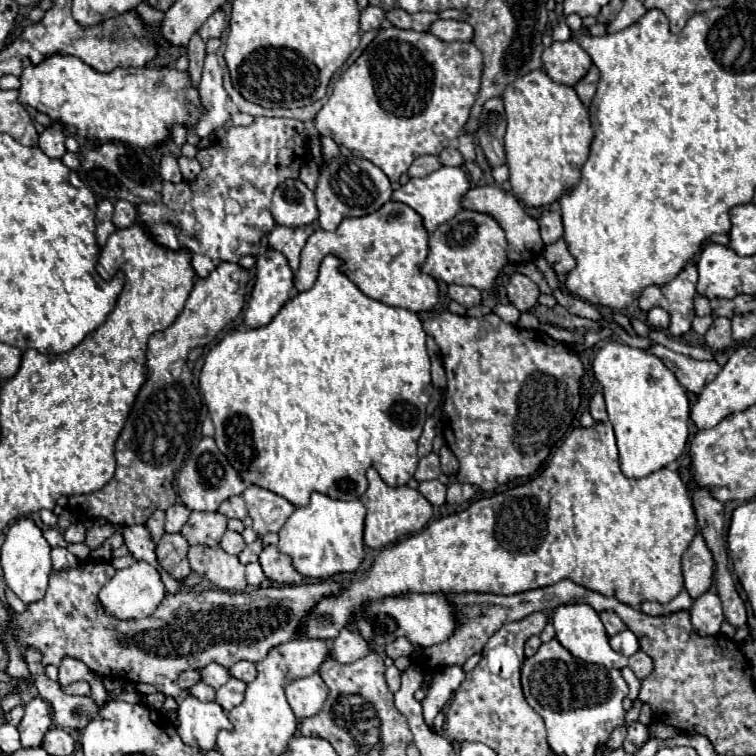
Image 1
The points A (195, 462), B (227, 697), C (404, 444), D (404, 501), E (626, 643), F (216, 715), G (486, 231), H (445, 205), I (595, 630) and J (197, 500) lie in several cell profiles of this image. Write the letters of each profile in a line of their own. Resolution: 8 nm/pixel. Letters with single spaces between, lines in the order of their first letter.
A J
B
C
D
E
F
G
H
I

